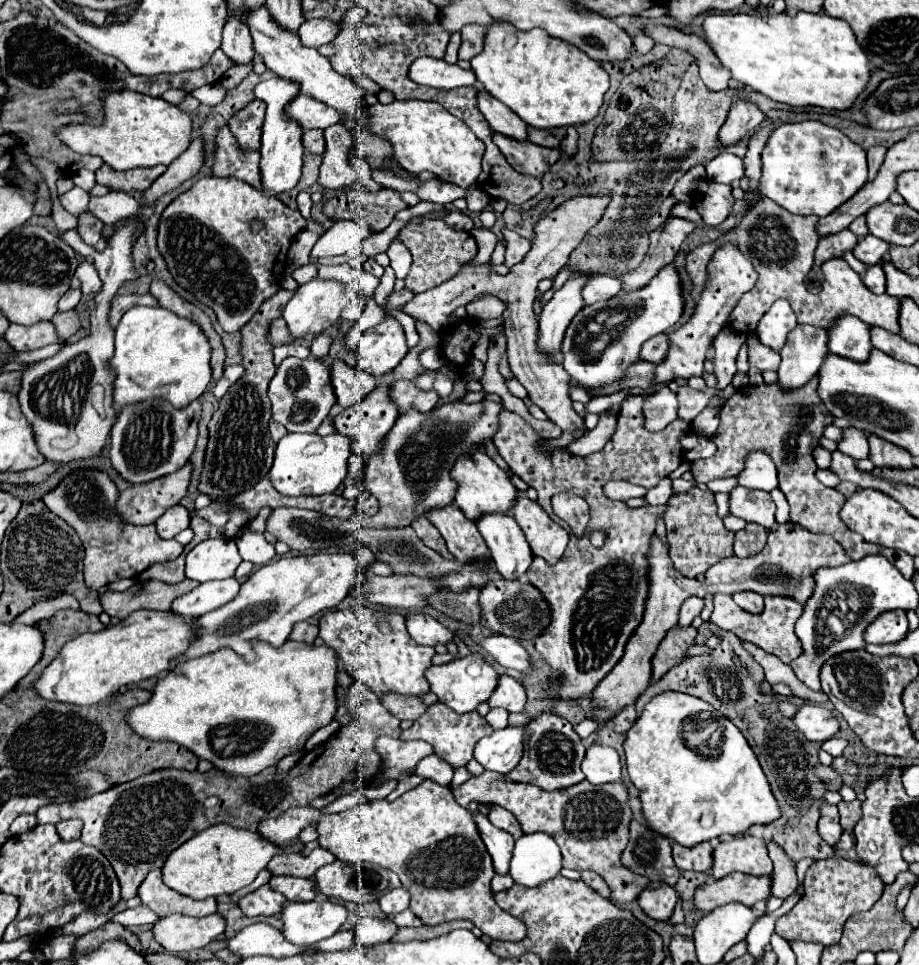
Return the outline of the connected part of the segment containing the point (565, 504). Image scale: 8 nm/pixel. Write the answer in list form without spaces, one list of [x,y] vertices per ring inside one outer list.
[[[562,492],[556,494],[552,498],[552,508],[558,510],[556,516],[564,522],[568,522],[572,526],[572,532],[576,534],[576,538],[582,538],[586,532],[586,526],[590,522],[590,514],[588,514],[588,504],[584,502],[584,498],[572,494],[572,492]]]

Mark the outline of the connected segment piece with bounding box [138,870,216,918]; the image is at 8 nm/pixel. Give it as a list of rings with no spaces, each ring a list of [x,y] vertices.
[[[154,870],[146,876],[146,880],[140,886],[138,896],[160,918],[176,914],[176,912],[186,914],[186,916],[208,916],[216,912],[216,898],[192,900],[188,896],[182,896],[164,884],[160,870]]]

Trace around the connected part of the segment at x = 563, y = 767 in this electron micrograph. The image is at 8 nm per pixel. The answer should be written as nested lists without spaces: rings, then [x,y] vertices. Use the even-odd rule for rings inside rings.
[[[544,710],[542,714],[538,714],[524,726],[524,732],[528,734],[528,740],[526,740],[528,758],[522,758],[520,764],[512,772],[504,774],[506,780],[536,784],[538,788],[548,790],[548,792],[562,790],[584,780],[580,764],[584,760],[586,748],[568,720],[564,720],[560,714],[552,710]]]

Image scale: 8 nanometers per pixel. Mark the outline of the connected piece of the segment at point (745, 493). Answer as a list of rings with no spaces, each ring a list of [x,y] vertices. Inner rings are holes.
[[[736,486],[730,492],[728,504],[730,504],[730,514],[744,518],[746,522],[762,524],[766,530],[772,530],[776,524],[776,520],[774,520],[776,506],[774,506],[770,494],[764,490]]]

